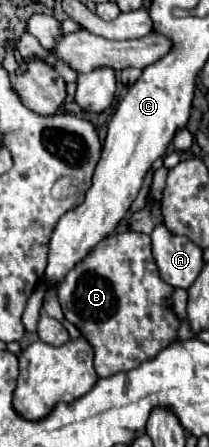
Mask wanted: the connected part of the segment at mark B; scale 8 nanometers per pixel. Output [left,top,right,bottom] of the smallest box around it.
[57,231,179,377]

